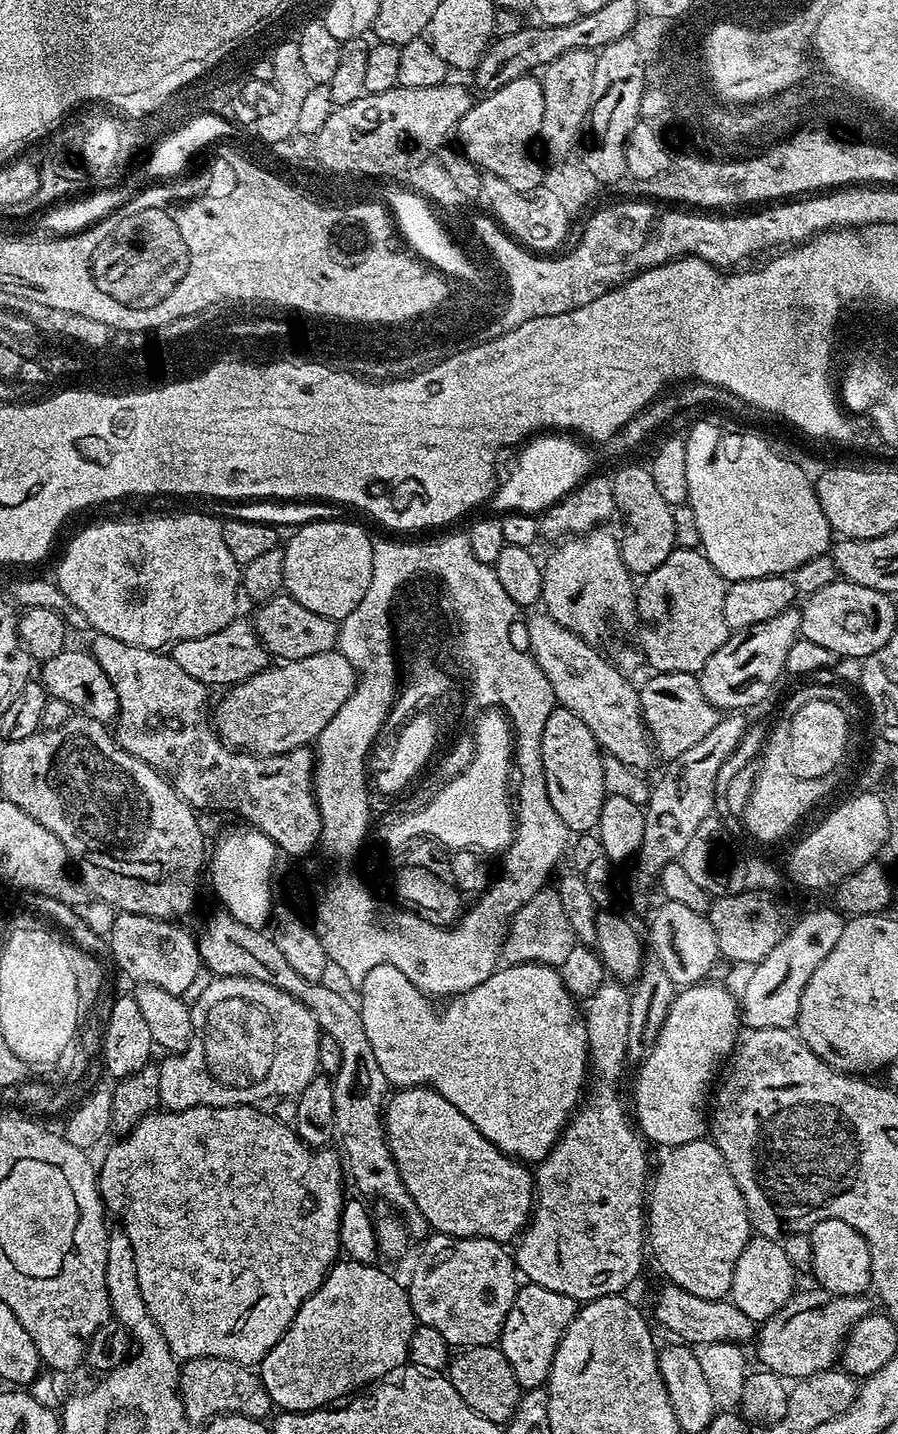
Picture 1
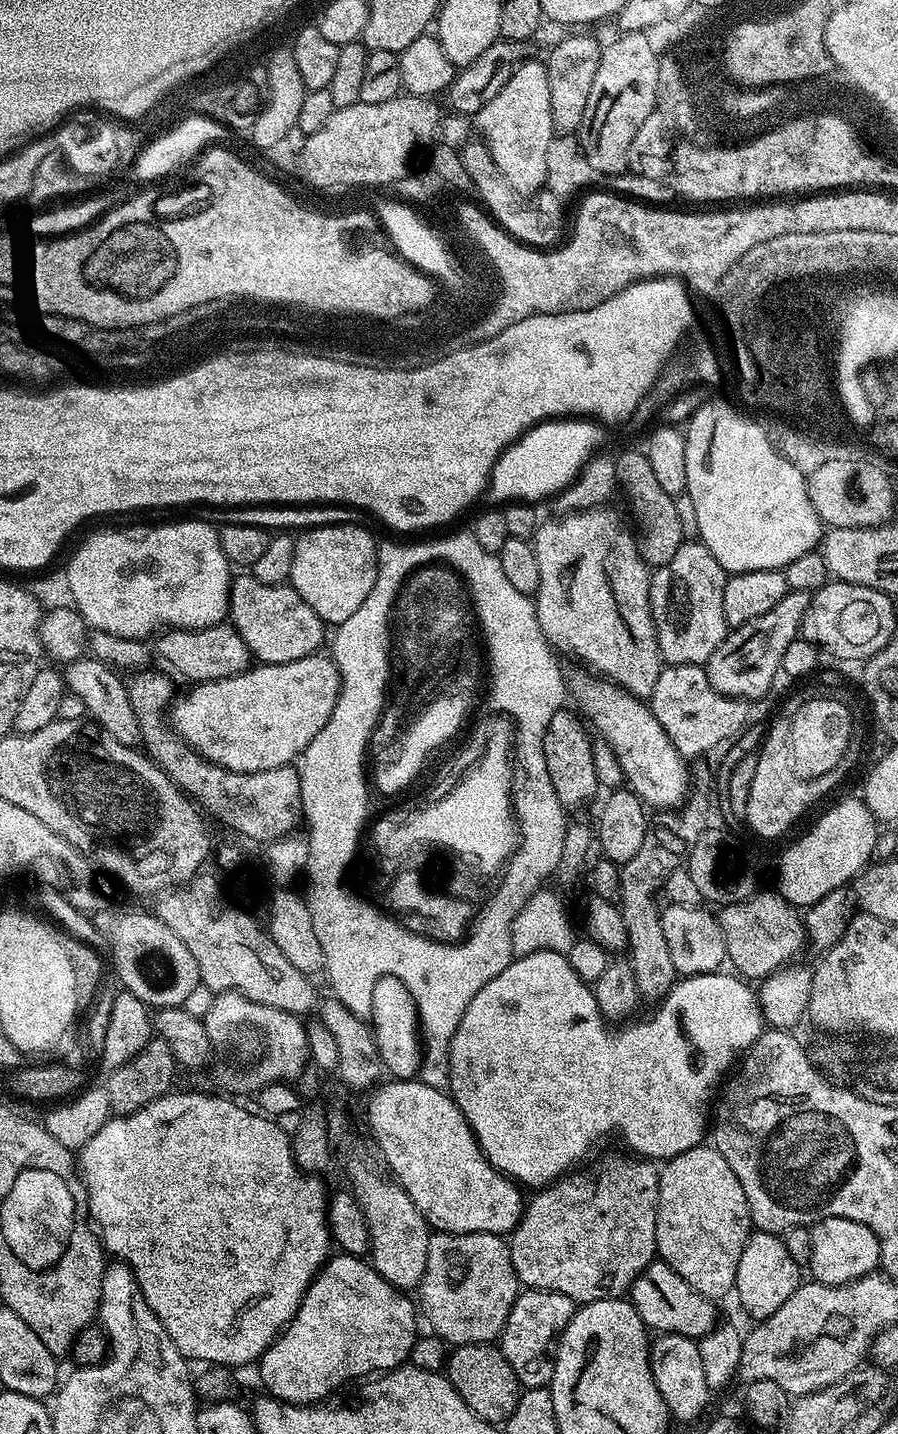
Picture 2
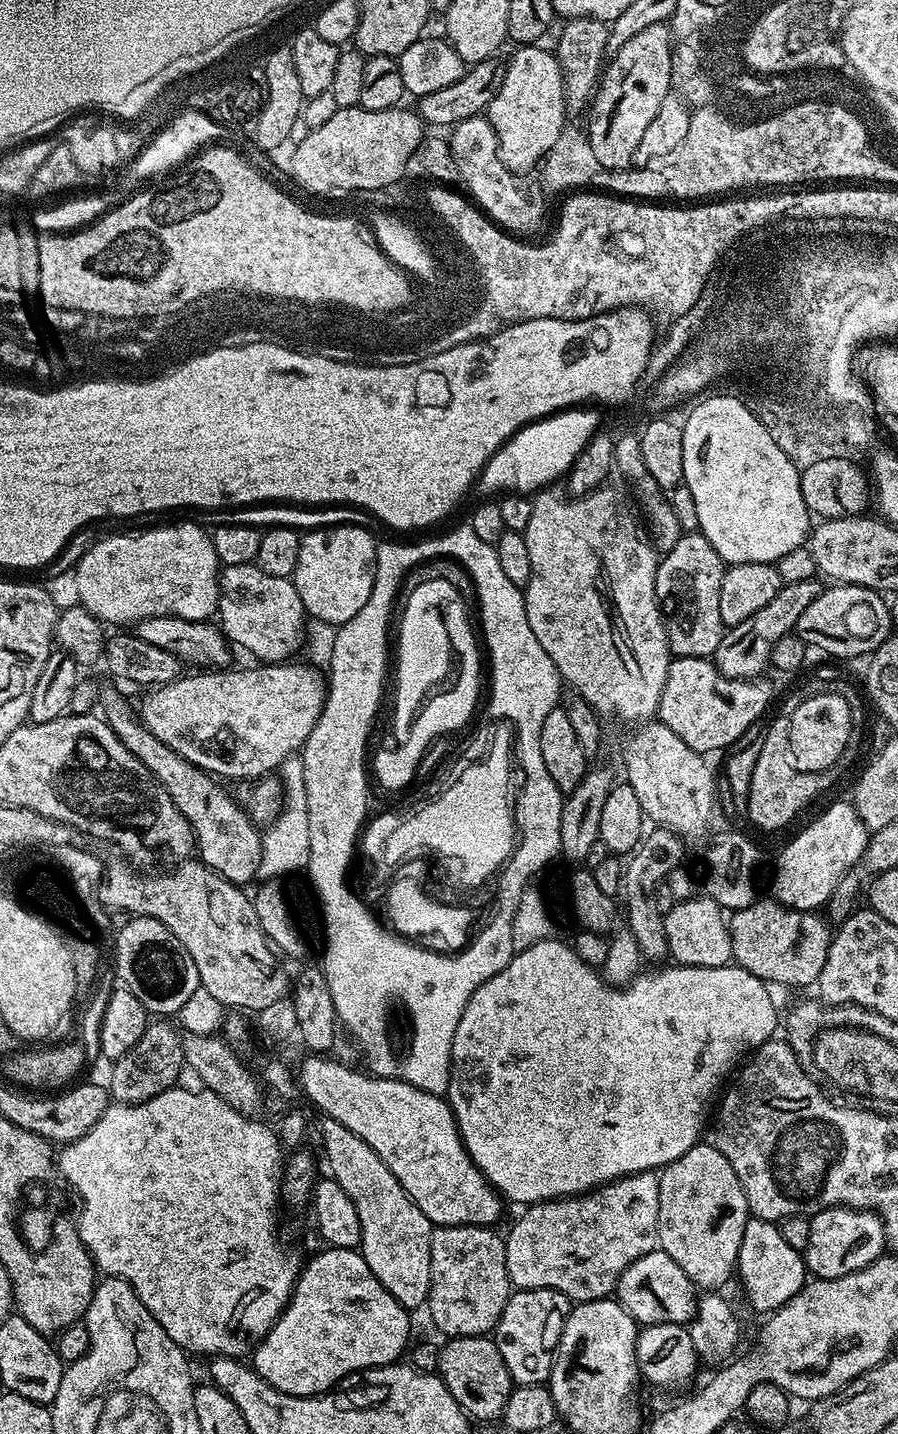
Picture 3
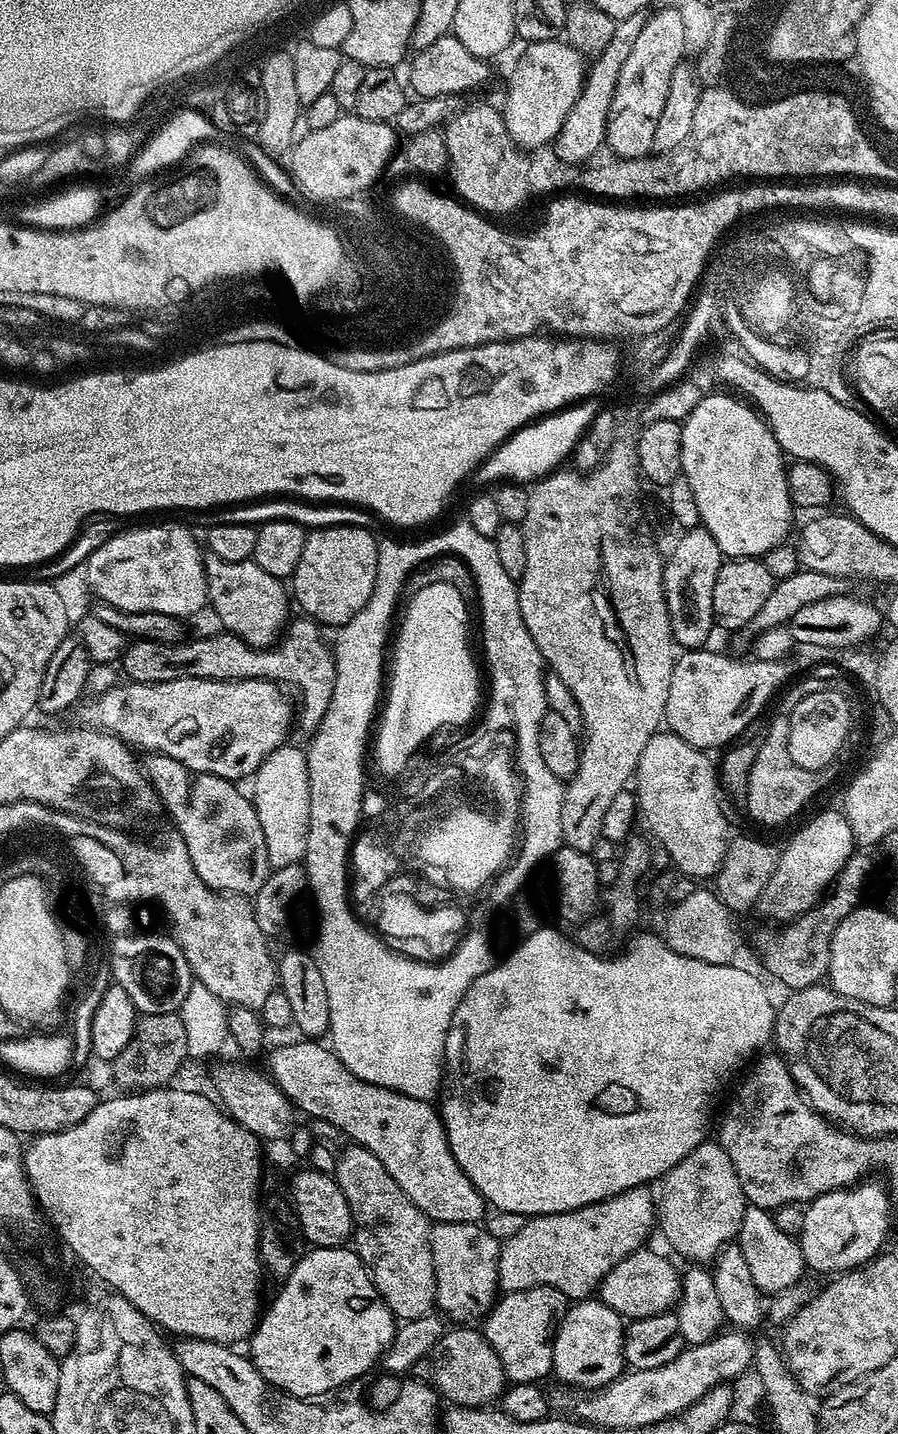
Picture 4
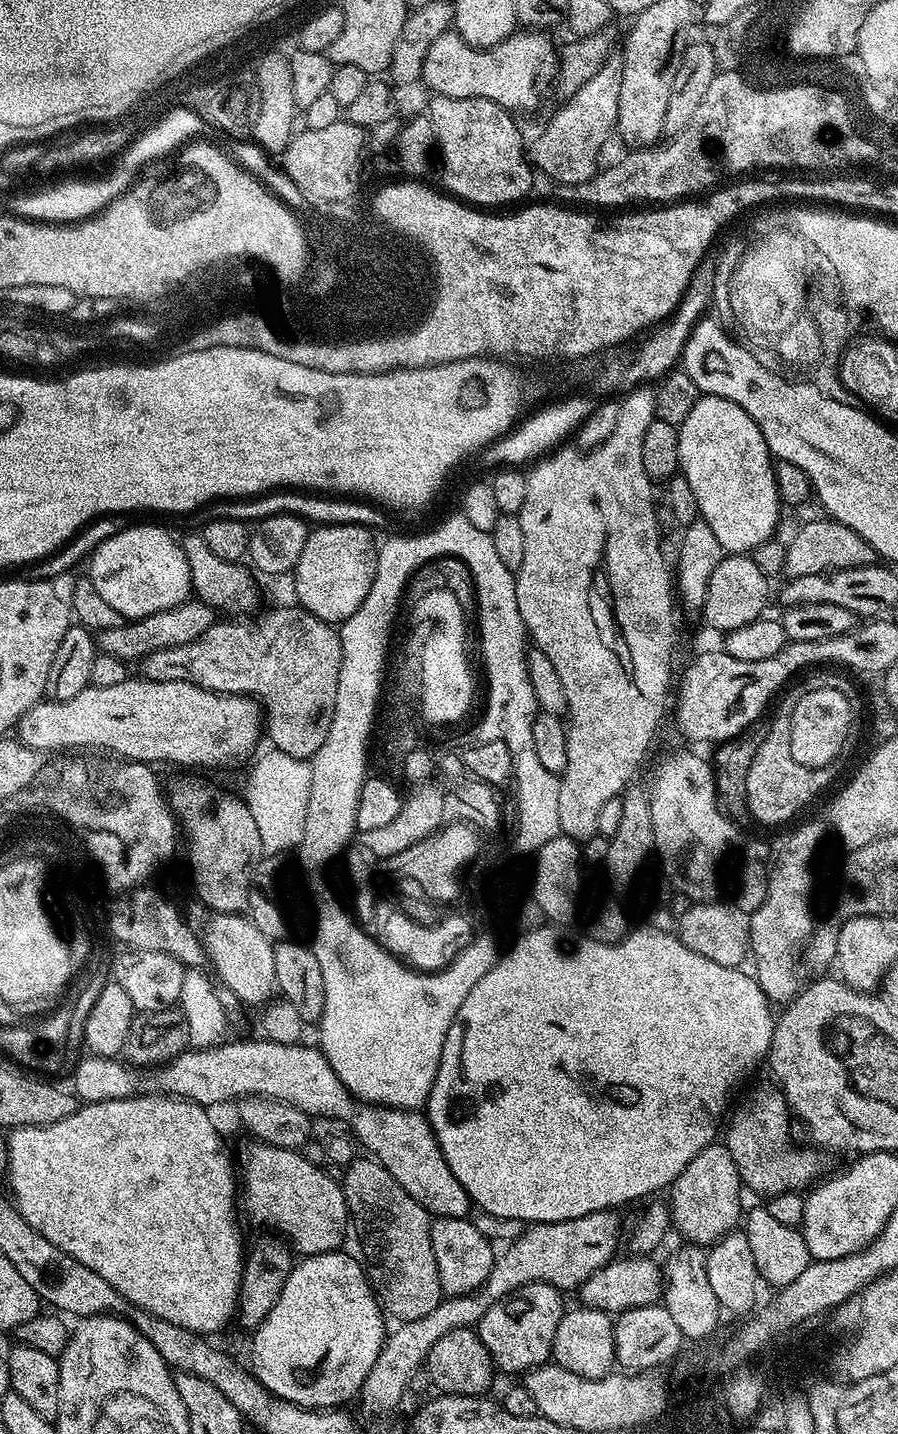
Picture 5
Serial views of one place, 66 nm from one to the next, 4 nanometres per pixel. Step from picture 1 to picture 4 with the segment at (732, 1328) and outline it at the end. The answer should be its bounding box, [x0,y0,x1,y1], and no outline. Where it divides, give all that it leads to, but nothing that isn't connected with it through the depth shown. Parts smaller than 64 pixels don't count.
[598,1246,682,1322]

